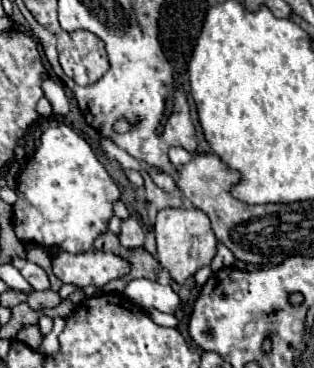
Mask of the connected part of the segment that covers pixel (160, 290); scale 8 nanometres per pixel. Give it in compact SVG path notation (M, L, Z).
M132 279L124 287L124 295L144 307L144 309L158 309L162 313L174 313L180 305L180 297L172 291L170 285L160 285L158 281L148 279Z

